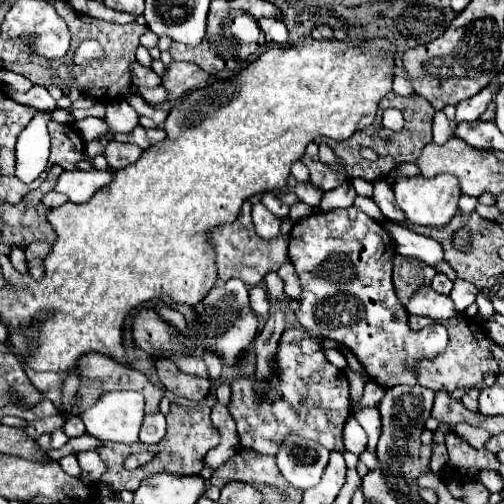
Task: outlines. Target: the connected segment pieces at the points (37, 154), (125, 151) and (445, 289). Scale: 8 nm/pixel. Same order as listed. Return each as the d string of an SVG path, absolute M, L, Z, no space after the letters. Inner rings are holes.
M38 110L28 127L18 135L16 143L16 177L24 183L32 183L48 165L50 155L50 135L47 123L55 120L60 123L72 123L69 110Z
M110 139L106 143L106 149L104 149L104 157L108 159L110 167L116 171L116 169L124 169L132 163L136 163L142 155L142 149L134 143L118 143L114 139Z
M438 273L438 275L434 277L434 281L432 281L432 289L438 291L438 293L442 293L442 295L450 295L450 291L452 291L452 281L450 281L444 273Z

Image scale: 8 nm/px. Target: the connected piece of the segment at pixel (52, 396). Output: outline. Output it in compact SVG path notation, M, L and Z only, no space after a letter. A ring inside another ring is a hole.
M24 369L28 379L32 381L32 385L36 385L36 389L40 389L44 393L44 397L48 397L56 407L62 409L62 393L60 393L60 387L62 387L62 381L64 381L64 375L62 373L36 373L32 369Z

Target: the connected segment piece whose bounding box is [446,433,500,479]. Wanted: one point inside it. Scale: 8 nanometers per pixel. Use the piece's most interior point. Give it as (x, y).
(466, 460)

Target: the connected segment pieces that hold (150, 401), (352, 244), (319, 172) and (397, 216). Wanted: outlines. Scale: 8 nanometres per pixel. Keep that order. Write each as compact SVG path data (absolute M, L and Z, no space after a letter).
M86 355L80 361L80 375L90 379L86 381L88 385L82 385L78 391L80 397L80 411L88 409L88 405L92 405L92 401L96 401L96 397L104 391L122 391L122 389L130 389L130 391L140 391L146 399L146 413L156 413L160 399L164 397L164 391L150 383L148 377L136 369L130 369L126 365L120 365L104 355Z
M358 207L312 213L310 217L296 221L288 245L288 257L294 263L302 283L302 295L298 299L300 307L296 311L298 323L318 339L332 339L348 347L358 357L368 377L386 389L396 385L416 385L418 363L424 359L434 359L436 355L444 353L448 345L448 331L440 323L428 325L424 331L412 331L408 327L408 311L398 301L392 285L394 255L396 245L386 227L370 219Z
M312 141L306 147L306 155L302 157L302 163L310 171L310 183L314 187L318 187L320 191L330 191L330 189L348 181L346 173L336 173L336 171L328 169L326 165L320 163L320 159L318 159L318 141Z
M386 179L374 181L372 199L380 207L380 211L384 213L386 219L390 219L390 221L404 221L404 215L400 213L400 207L396 205L396 201L392 197L392 187L390 187L390 183Z

